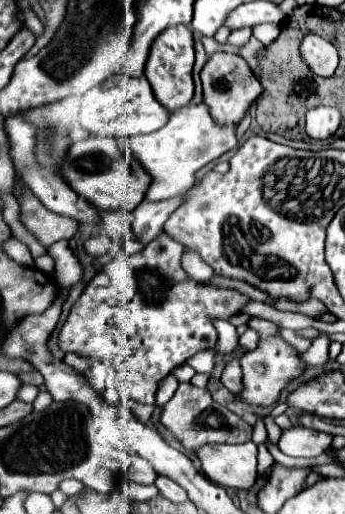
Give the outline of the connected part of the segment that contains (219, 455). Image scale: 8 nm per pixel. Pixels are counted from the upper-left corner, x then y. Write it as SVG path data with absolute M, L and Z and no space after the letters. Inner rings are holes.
M210 444L198 450L204 474L224 486L236 490L250 490L258 482L258 446L244 444Z

